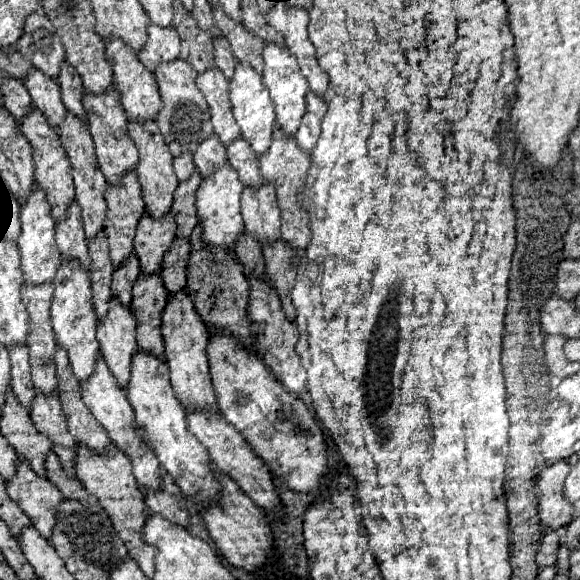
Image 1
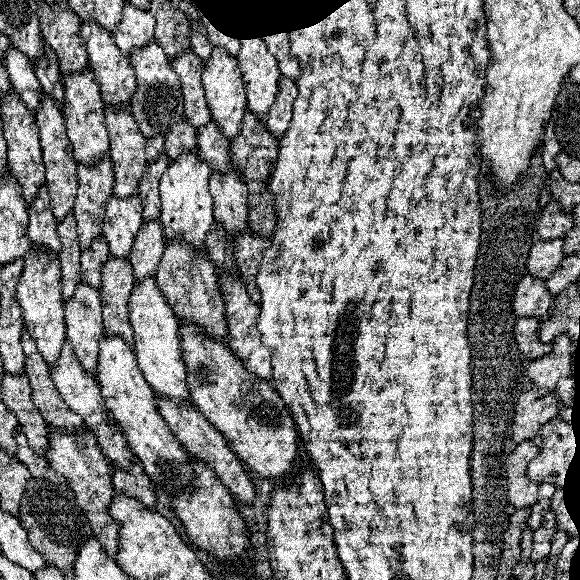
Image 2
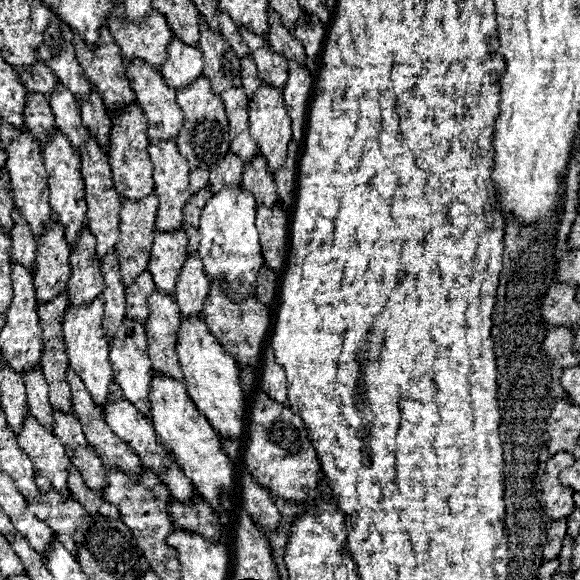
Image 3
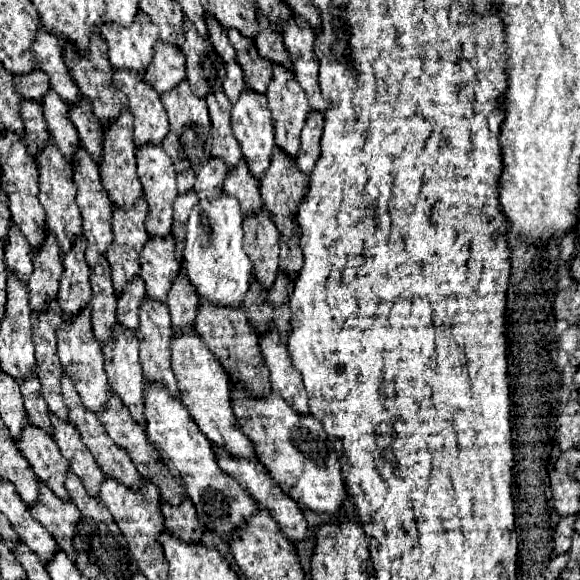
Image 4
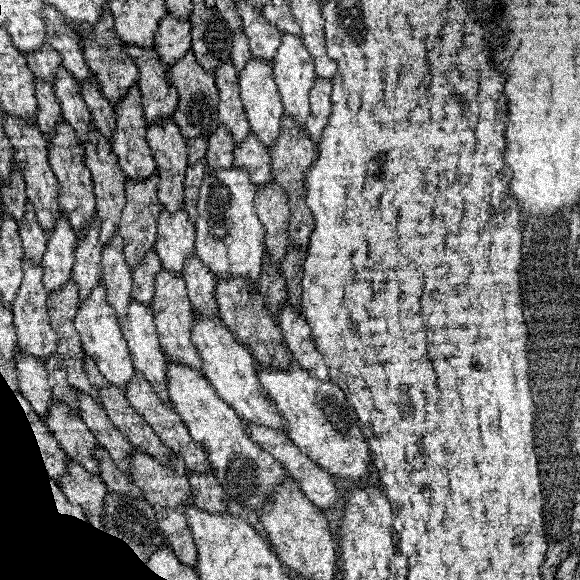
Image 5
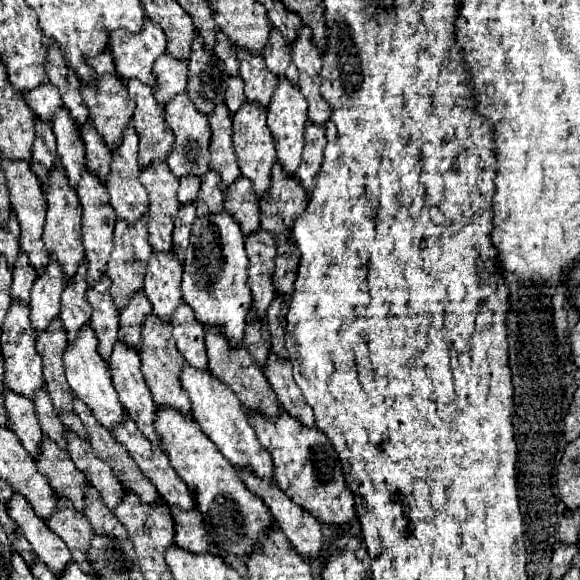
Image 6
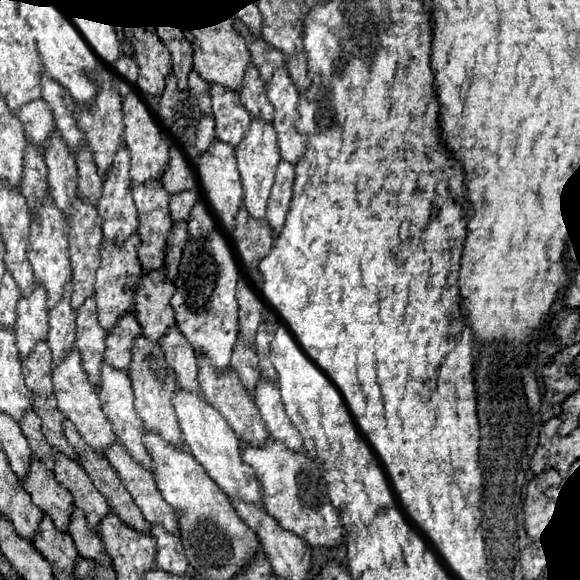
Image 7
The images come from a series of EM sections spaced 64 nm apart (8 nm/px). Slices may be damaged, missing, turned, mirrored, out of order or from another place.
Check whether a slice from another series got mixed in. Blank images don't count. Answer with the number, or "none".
none

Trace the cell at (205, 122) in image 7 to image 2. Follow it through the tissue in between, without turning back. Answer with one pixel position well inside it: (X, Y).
(199, 38)

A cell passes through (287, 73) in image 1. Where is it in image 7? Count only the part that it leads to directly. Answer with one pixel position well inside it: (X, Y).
(258, 157)

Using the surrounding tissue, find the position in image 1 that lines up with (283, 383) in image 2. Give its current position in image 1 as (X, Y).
(319, 404)

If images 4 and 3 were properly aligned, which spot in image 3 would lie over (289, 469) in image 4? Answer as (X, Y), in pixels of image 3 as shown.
(268, 465)

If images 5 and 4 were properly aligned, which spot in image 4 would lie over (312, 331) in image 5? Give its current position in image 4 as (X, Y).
(296, 370)

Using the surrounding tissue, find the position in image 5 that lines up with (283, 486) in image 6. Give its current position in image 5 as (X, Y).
(303, 447)

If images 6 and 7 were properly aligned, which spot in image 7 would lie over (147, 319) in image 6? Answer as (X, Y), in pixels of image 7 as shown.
(134, 332)

